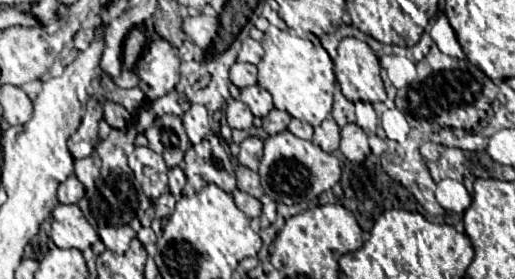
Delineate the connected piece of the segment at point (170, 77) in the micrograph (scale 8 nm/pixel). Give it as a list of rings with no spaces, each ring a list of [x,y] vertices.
[[[161,36],[149,40],[133,72],[139,76],[139,88],[149,100],[165,96],[179,82],[179,54]]]

